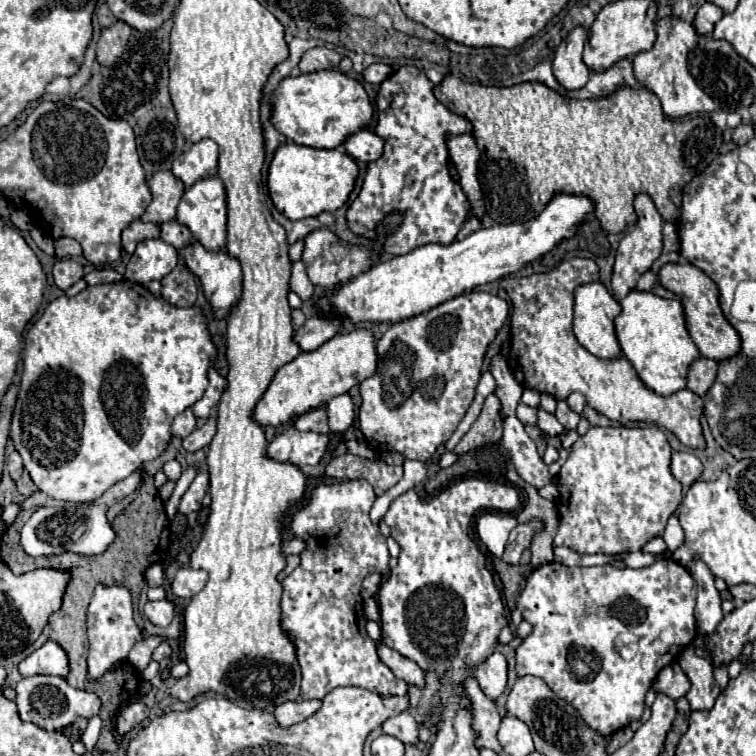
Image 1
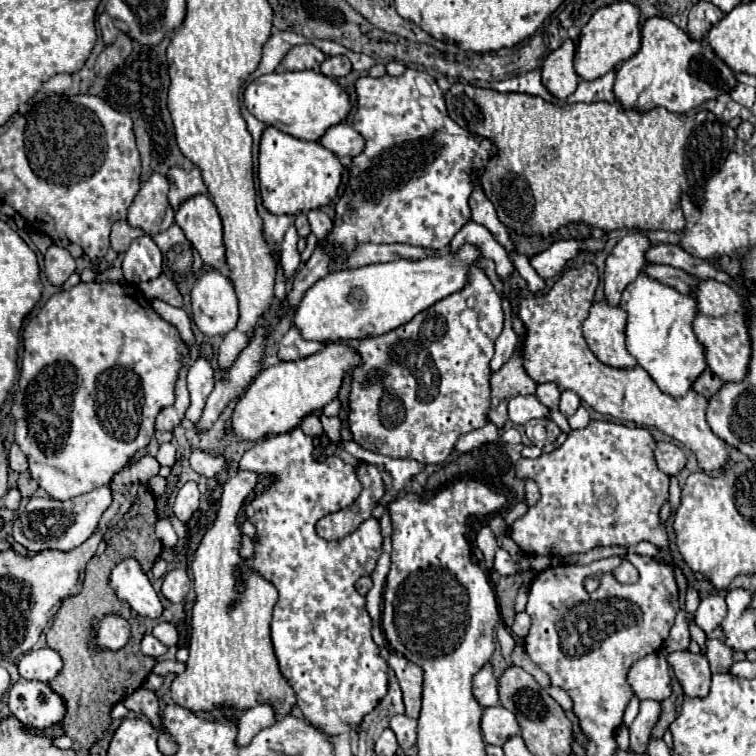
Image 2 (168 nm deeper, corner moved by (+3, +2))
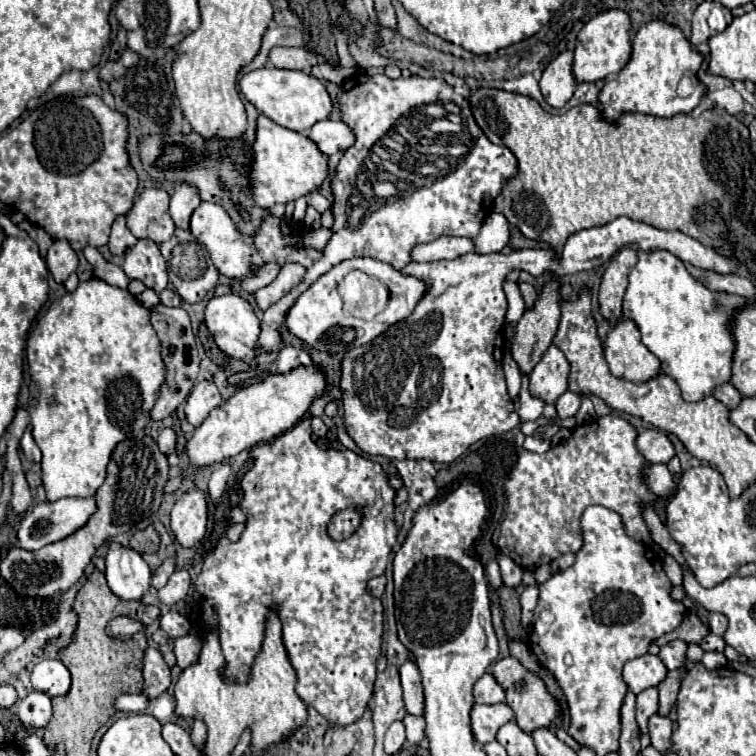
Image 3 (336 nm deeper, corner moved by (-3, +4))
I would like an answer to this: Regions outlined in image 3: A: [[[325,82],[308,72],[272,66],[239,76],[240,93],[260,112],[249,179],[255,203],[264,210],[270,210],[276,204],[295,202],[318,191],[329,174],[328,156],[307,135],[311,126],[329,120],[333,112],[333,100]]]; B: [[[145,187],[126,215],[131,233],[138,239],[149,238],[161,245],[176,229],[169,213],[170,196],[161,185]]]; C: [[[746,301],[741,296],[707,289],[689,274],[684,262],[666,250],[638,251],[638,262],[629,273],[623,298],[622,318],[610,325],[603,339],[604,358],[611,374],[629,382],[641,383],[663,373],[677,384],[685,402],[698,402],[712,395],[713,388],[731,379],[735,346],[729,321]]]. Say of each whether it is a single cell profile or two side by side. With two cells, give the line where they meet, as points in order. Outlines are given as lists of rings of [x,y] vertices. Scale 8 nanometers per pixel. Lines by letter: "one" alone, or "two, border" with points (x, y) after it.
A: two, border (260, 114), (266, 115), (284, 127), (306, 134)
B: one
C: two, border (622, 318), (629, 317), (634, 322), (640, 334), (640, 341), (657, 358), (662, 372)

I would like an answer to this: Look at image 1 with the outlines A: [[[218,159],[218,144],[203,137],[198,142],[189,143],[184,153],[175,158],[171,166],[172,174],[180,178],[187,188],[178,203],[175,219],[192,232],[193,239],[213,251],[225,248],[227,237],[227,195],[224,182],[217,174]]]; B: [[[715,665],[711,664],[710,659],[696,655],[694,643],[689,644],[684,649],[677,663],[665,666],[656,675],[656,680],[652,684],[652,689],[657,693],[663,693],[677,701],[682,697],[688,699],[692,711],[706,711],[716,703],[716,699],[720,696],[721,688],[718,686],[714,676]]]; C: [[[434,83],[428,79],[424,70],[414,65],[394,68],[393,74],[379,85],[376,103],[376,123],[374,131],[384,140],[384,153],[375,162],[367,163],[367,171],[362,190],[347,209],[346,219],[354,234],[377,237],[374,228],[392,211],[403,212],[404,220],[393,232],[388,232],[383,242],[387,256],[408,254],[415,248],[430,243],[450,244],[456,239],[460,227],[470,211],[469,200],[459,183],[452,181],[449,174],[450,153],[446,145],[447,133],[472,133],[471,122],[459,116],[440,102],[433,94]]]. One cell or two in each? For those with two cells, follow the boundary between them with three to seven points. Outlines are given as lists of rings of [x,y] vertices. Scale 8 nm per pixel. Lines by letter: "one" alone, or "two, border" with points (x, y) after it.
A: two, border (216, 174), (206, 175), (187, 188)
B: two, border (677, 663), (690, 682), (685, 694), (686, 696)
C: one

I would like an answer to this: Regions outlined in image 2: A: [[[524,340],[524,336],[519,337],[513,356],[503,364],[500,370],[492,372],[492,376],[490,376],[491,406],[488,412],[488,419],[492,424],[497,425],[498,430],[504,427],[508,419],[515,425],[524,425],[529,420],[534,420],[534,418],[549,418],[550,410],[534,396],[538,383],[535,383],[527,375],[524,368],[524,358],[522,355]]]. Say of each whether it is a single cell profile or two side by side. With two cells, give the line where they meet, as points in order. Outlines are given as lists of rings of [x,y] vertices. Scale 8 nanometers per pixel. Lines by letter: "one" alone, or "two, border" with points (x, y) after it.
A: two, border (533, 394), (515, 395), (507, 405), (508, 418)

